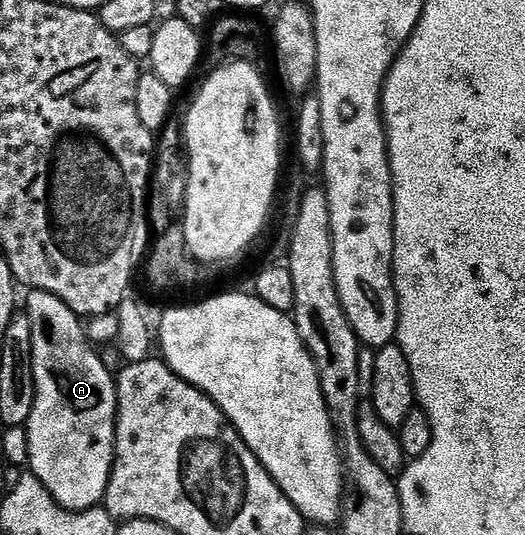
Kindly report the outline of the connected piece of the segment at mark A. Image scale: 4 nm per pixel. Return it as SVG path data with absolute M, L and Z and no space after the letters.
M41 289L31 290L27 295L26 312L32 332L32 374L36 384L34 411L30 411L26 426L29 441L27 464L33 461L86 461L80 471L58 475L58 481L54 479L43 484L64 509L84 512L103 502L112 473L113 457L116 456L116 377L95 353L97 350L93 342L88 340L85 322L73 309L66 307L62 299Z

